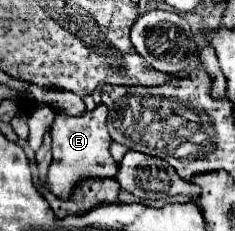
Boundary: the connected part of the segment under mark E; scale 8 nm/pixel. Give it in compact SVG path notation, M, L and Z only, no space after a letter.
M98 104L94 110L86 110L82 116L68 116L64 112L58 112L52 124L52 166L48 170L46 184L56 196L70 196L74 184L78 180L94 176L94 178L108 178L114 176L118 164L110 156L110 134L106 128L106 116L108 108L104 104Z

